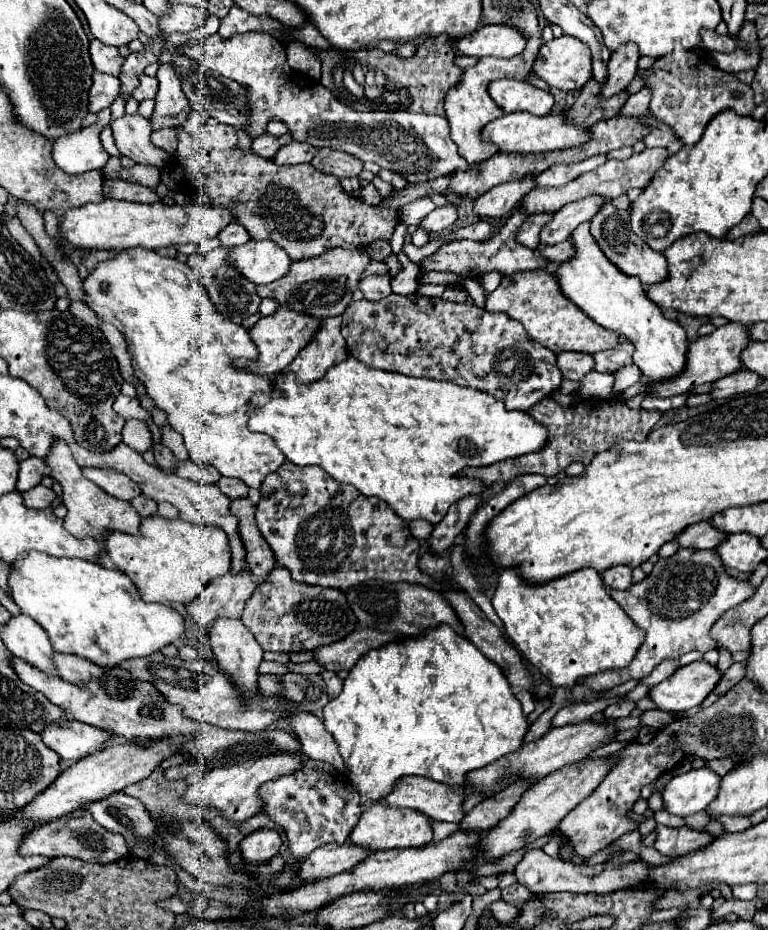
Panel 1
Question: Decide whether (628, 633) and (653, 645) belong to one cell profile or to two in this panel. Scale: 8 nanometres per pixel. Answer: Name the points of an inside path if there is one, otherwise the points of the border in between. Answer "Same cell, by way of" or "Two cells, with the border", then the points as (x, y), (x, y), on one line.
Two cells, with the border (582, 683), (590, 676), (595, 676), (608, 670), (621, 670), (629, 666), (646, 639), (645, 630), (634, 624), (630, 616), (610, 596), (608, 590)

